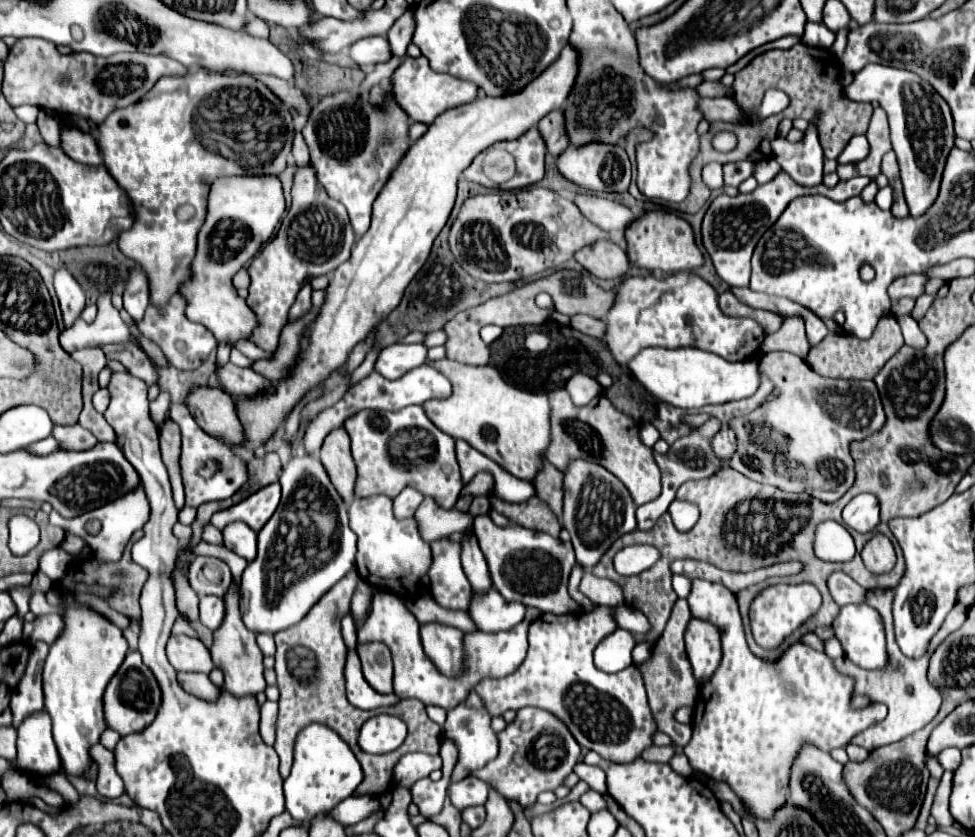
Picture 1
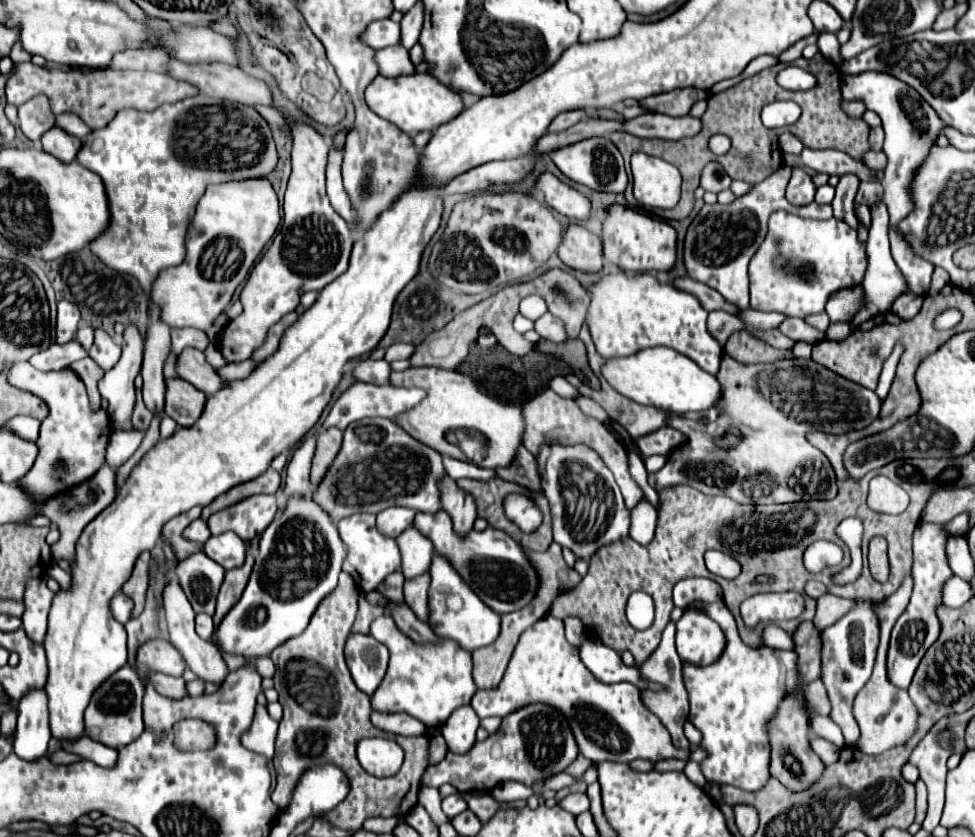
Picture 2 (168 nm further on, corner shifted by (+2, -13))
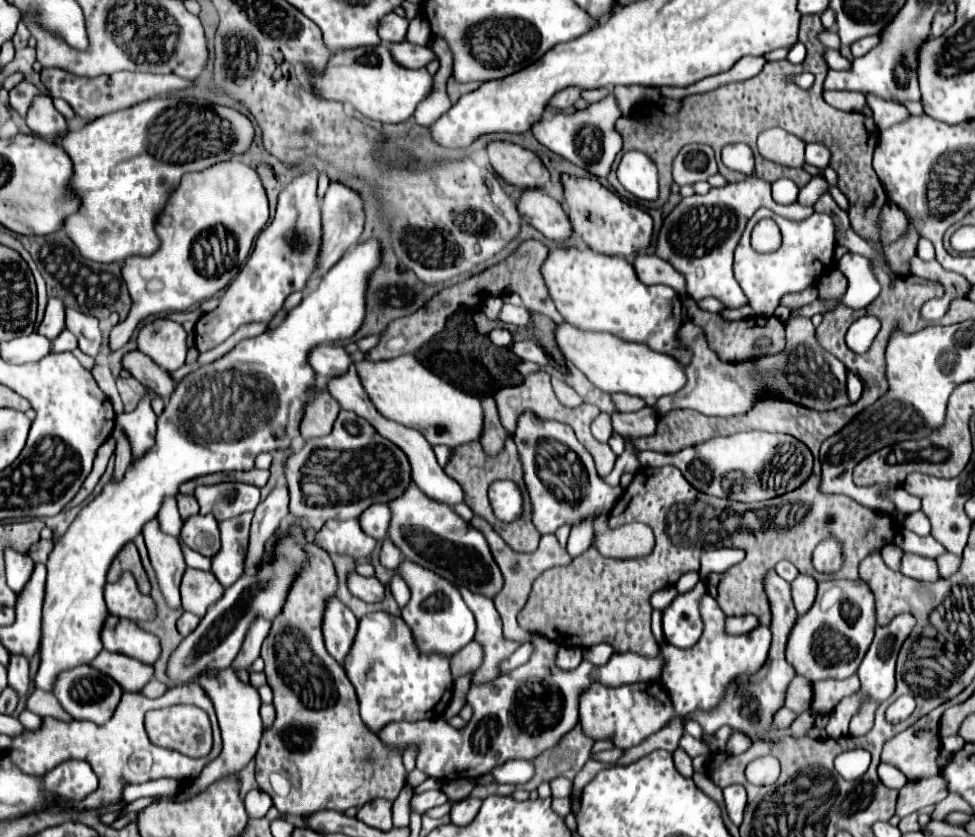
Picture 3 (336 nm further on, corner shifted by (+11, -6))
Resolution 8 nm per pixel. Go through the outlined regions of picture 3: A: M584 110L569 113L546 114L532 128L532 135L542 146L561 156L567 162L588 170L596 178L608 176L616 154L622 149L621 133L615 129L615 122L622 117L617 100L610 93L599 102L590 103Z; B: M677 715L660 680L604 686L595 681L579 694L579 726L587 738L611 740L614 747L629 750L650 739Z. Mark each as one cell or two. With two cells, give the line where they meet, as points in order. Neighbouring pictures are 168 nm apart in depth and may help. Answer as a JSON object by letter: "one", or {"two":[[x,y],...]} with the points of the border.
{"A":"one","B":"one"}

